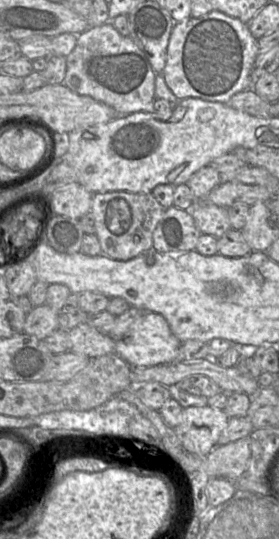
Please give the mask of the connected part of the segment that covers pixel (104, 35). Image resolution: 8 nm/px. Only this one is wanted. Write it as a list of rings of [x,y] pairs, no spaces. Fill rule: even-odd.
[[[111,23],[89,27],[78,35],[73,51],[66,57],[63,85],[114,108],[120,115],[154,112],[155,80],[147,53],[132,38],[121,35]]]

